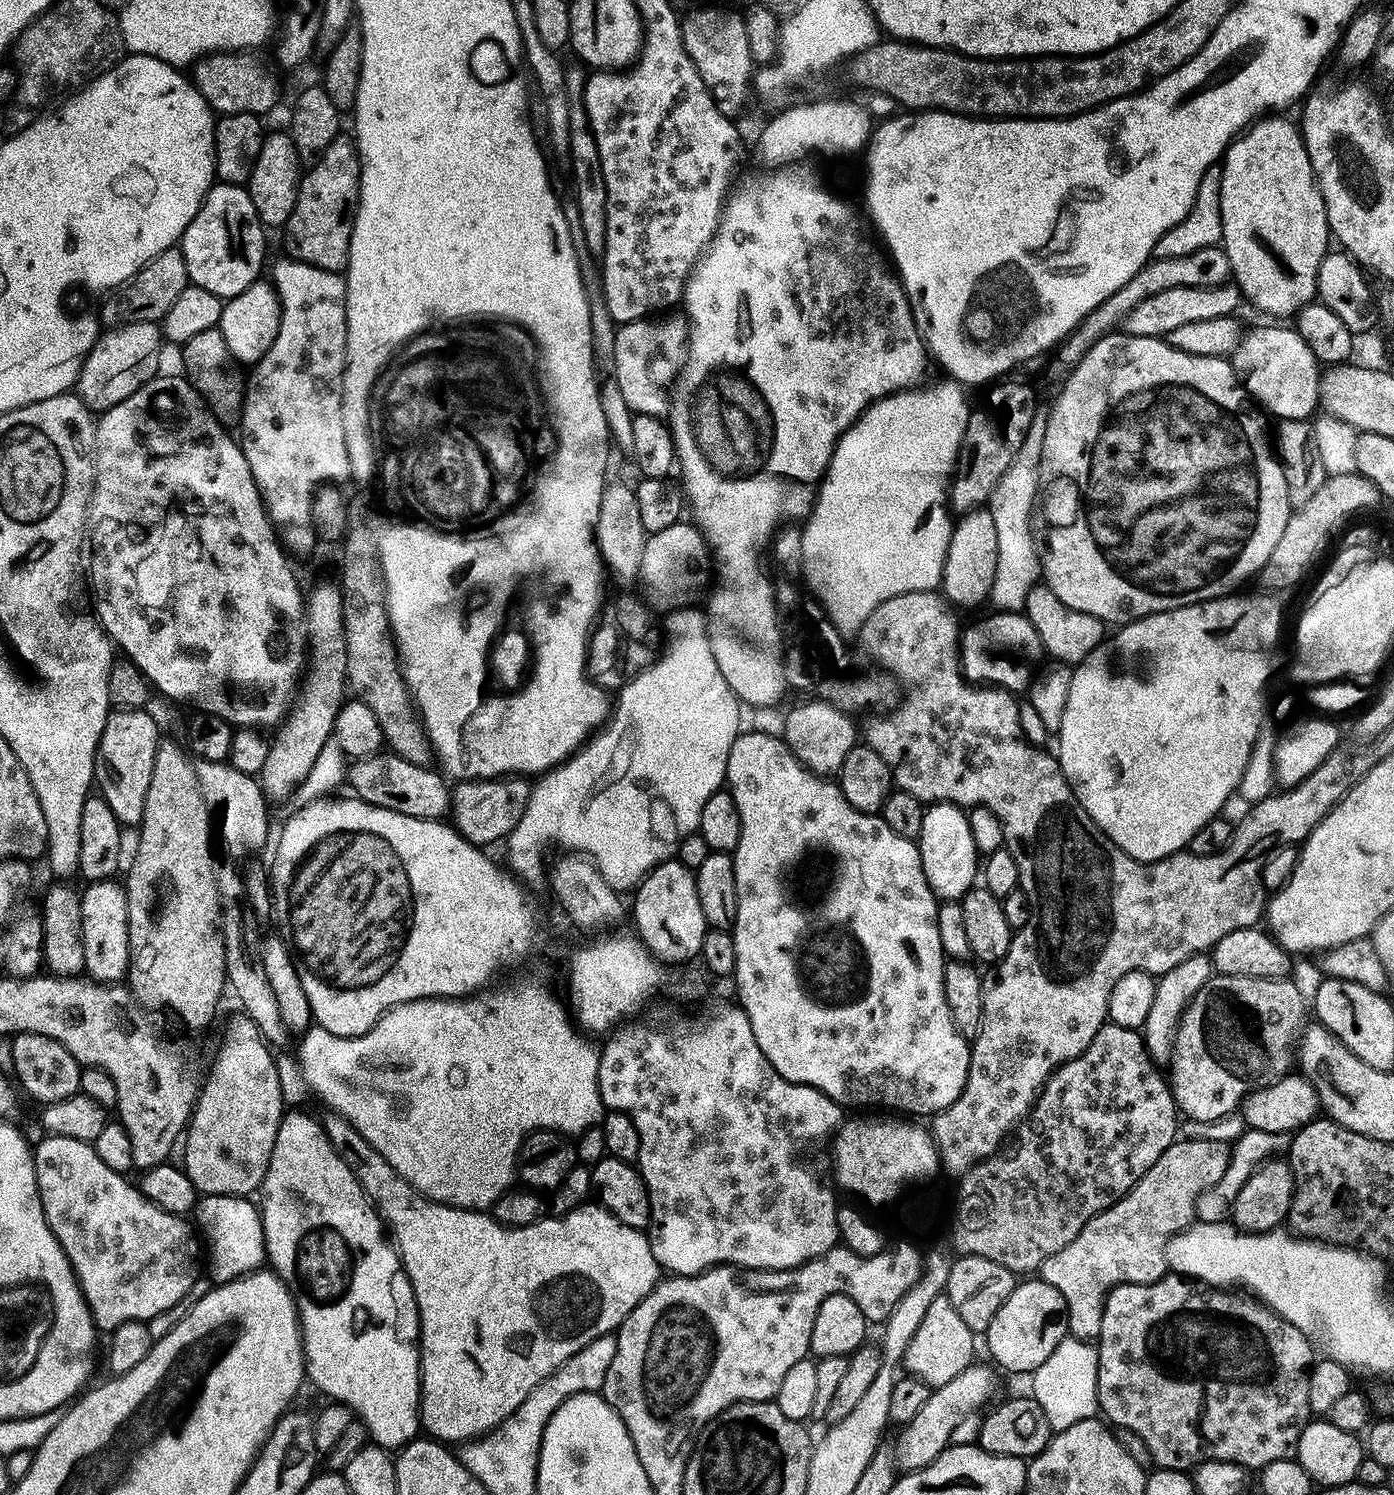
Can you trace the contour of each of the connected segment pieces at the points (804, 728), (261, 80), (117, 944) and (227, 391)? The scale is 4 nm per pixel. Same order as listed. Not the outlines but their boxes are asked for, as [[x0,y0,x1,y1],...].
[[782,700,858,778],[190,51,280,117],[80,879,128,984],[179,327,246,425]]

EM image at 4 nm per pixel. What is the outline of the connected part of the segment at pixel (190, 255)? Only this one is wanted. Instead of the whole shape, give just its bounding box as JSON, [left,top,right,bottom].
[178,182,266,298]

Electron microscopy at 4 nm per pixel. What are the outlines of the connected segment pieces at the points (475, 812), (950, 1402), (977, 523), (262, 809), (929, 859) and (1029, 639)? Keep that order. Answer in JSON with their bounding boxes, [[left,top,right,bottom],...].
[[450,776,532,846],[894,1366,992,1473],[940,507,998,608],[193,759,268,860],[918,804,978,902],[960,610,1041,694]]

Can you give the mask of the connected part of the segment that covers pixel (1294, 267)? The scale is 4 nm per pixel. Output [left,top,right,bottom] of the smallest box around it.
[1222,114,1330,318]

